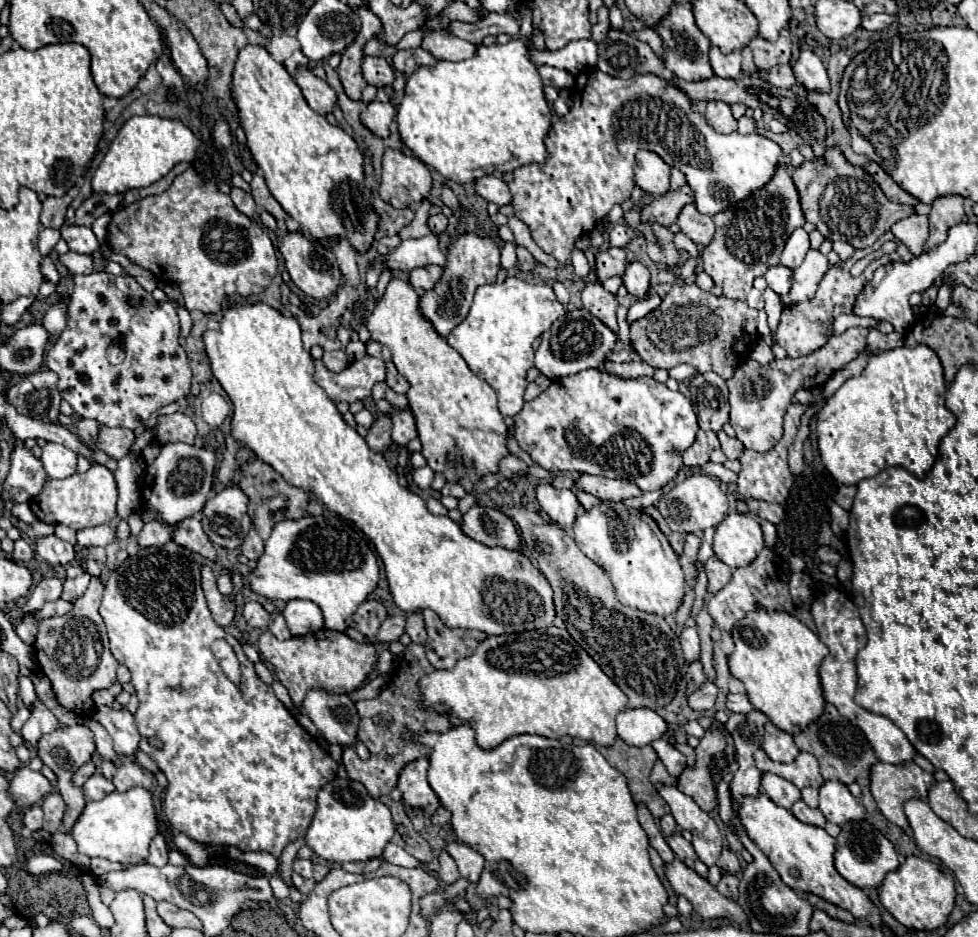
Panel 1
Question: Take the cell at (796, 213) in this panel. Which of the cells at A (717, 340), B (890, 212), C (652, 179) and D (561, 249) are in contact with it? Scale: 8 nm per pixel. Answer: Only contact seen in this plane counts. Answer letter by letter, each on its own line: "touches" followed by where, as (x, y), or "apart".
A: touches (733, 298)
B: touches (798, 194)
C: apart
D: touches (750, 193)

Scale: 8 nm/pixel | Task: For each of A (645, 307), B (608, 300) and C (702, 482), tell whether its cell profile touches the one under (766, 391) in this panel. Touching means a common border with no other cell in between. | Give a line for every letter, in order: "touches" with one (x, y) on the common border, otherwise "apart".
A: apart
B: apart
C: apart

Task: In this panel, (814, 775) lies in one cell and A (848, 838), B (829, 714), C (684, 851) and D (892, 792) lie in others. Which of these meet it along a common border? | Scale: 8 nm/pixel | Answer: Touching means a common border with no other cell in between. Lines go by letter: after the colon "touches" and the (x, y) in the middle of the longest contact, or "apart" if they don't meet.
A: apart
B: touches (817, 761)
C: apart
D: apart

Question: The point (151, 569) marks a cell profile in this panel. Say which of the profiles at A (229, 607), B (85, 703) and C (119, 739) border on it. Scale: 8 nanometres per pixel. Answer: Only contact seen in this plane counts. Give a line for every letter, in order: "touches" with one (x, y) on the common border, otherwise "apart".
A: touches (206, 600)
B: touches (105, 627)
C: touches (138, 732)

